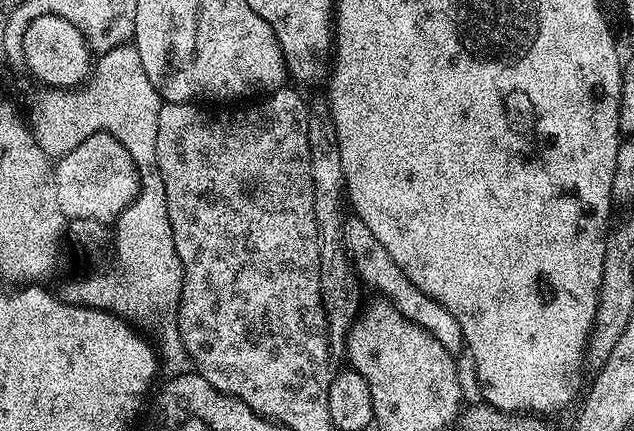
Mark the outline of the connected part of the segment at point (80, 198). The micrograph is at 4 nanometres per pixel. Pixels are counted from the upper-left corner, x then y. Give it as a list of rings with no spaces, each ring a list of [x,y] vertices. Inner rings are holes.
[[[108,132],[91,135],[90,138],[86,138],[86,142],[74,146],[74,150],[70,150],[64,156],[59,157],[52,168],[51,181],[62,214],[69,221],[77,220],[77,222],[84,222],[88,214],[92,214],[92,216],[97,216],[98,223],[105,224],[110,216],[119,217],[122,204],[130,196],[136,196],[140,191],[140,175],[137,174],[136,163],[130,157],[130,152],[126,150],[124,144],[118,142]],[[88,152],[90,152],[90,164],[96,162],[104,172],[104,178],[102,178],[104,182],[100,182],[100,186],[104,188],[104,192],[108,190],[108,194],[102,194],[102,196],[90,194],[88,196],[88,190],[90,190],[88,188]],[[106,170],[108,170],[108,176],[106,176]],[[110,188],[112,188],[112,194],[110,194]],[[92,198],[96,198],[96,202],[102,202],[106,208],[92,210],[90,208]]]

